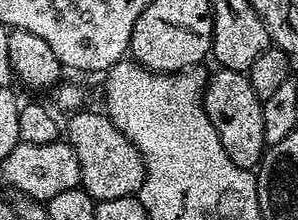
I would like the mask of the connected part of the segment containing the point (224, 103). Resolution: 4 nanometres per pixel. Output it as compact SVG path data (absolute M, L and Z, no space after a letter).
M221 68L215 71L206 79L202 107L208 120L212 120L212 128L216 128L216 136L220 136L220 144L224 144L224 152L228 152L232 164L245 170L254 170L268 149L264 140L262 99L252 92L249 77L243 71Z

